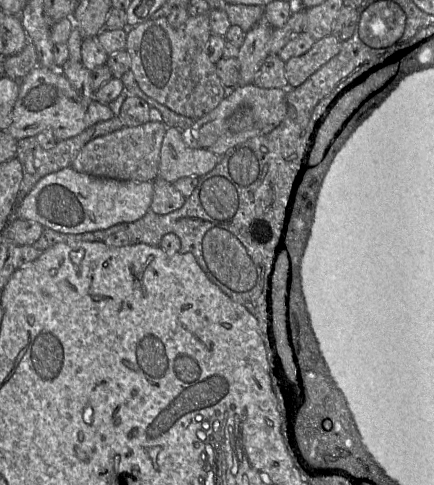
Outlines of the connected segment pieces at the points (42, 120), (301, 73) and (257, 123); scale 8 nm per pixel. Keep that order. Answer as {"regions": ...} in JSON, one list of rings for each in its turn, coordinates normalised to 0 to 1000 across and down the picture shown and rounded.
{"regions":[[[[88,134],[51,165],[30,227],[30,249],[16,272],[44,291],[113,268],[131,291],[141,291],[177,280],[224,252],[253,247],[263,239],[249,216],[221,204],[196,214],[143,148]]],[[[765,70],[728,82],[698,113],[668,120],[657,128],[657,157],[666,181],[700,171],[721,151],[770,118],[786,99],[786,87]]],[[[567,173],[525,184],[505,216],[477,237],[452,245],[445,260],[417,270],[422,291],[438,305],[475,305],[500,322],[514,322],[530,305],[576,285],[620,274],[654,245],[661,229],[661,186],[647,181],[604,181],[588,173]]]]}

